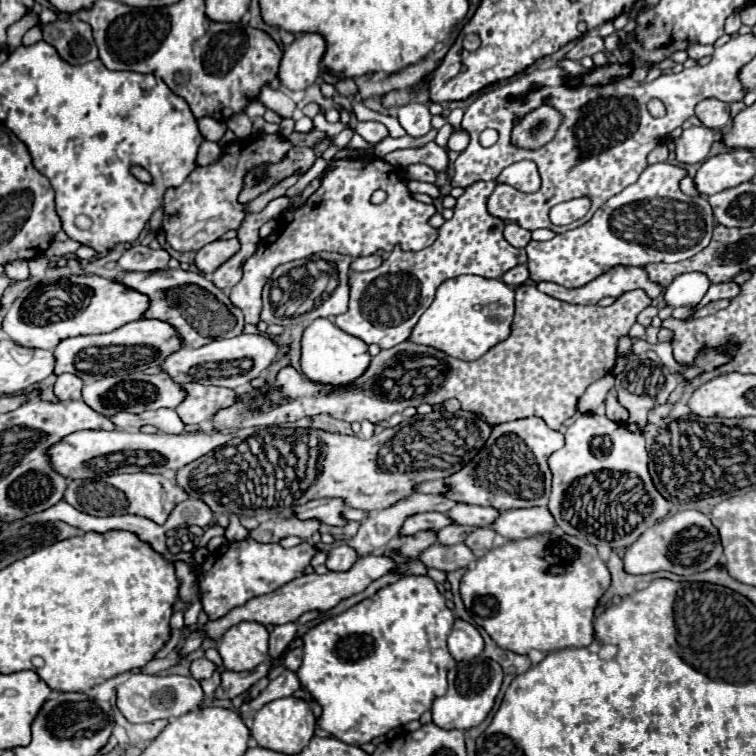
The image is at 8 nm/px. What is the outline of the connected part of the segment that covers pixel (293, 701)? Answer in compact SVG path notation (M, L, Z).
M284 697L284 699L266 703L262 709L258 709L254 713L250 733L256 739L256 743L264 749L272 749L272 751L286 753L286 755L296 755L308 745L308 741L314 735L314 729L316 729L316 717L314 717L310 705L304 699Z

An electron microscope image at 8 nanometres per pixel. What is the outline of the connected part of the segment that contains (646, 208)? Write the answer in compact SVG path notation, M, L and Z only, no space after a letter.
M672 163L648 165L636 183L610 197L582 227L550 241L530 241L526 245L530 279L582 287L616 265L644 267L646 263L678 263L694 257L710 243L716 219L706 197L688 197L680 191L682 173L686 169Z

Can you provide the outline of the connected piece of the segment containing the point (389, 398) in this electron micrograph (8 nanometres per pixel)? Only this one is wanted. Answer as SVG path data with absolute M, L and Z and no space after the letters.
M520 285L516 287L516 313L512 321L510 337L494 345L488 353L484 353L476 361L462 361L454 359L434 347L418 345L418 343L398 343L392 349L382 349L378 355L372 357L370 365L366 367L364 375L356 379L348 389L342 391L326 391L326 387L318 387L318 383L306 383L302 391L290 391L290 403L282 407L282 425L266 425L266 427L290 425L308 415L332 415L334 419L344 421L362 421L368 419L372 423L388 421L396 411L402 413L406 407L418 407L422 403L436 405L450 397L462 403L464 411L478 411L482 413L488 423L508 423L524 417L540 417L548 423L550 429L558 429L566 419L576 413L576 403L586 387L606 373L614 369L616 363L616 345L618 339L630 331L636 323L636 315L651 305L652 300L641 289L628 291L620 295L612 305L570 305L566 301L554 299L536 285Z

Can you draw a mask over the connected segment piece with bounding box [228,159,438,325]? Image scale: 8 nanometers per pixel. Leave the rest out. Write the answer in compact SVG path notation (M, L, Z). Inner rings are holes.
M340 159L330 165L330 171L324 175L320 189L302 207L288 209L280 215L276 229L266 239L260 241L258 251L244 263L244 277L240 279L240 283L236 283L228 291L228 297L238 309L242 309L246 323L256 325L260 321L260 311L262 311L262 287L266 285L266 279L270 279L274 267L302 259L302 257L310 257L320 251L344 253L350 257L372 255L376 251L390 253L394 247L400 247L402 251L420 251L420 249L428 247L430 243L434 243L434 239L438 235L438 231L428 225L428 219L434 213L436 213L434 205L424 205L424 203L418 203L416 199L412 199L406 183L402 183L396 177L396 169L390 163L386 163L382 159ZM376 189L382 189L388 195L386 201L380 205L370 203L370 195Z

